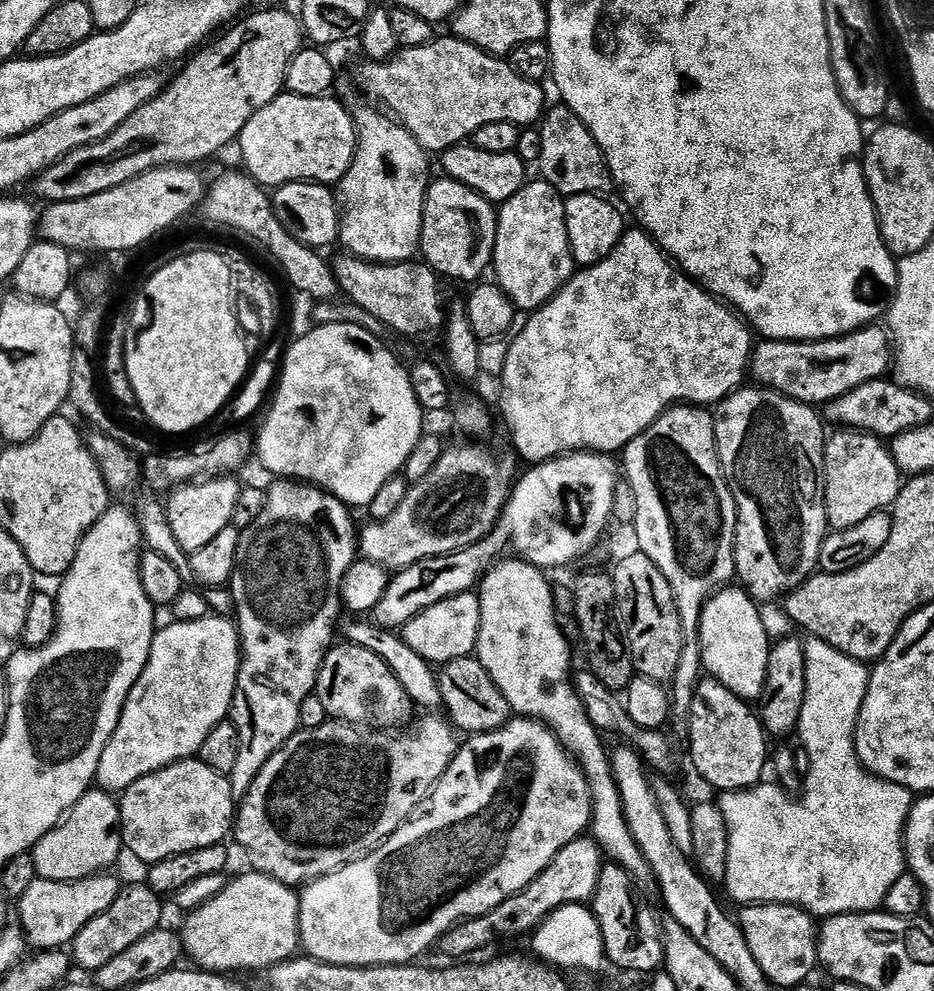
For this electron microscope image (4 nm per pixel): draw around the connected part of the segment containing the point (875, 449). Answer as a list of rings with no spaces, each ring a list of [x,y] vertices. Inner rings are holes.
[[[836,430],[836,433],[829,440],[827,437],[822,448],[823,452],[824,512],[828,515],[829,525],[827,527],[829,529],[858,526],[858,522],[862,522],[862,518],[870,518],[870,514],[881,511],[885,506],[895,504],[902,487],[902,473],[881,437],[859,430]]]

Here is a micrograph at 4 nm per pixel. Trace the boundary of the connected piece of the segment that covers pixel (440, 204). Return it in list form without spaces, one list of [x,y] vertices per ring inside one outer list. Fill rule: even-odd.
[[[447,178],[439,179],[433,179],[424,193],[419,255],[437,277],[479,281],[483,277],[480,275],[484,271],[487,273],[492,266],[497,209],[491,200],[470,190],[465,184]]]

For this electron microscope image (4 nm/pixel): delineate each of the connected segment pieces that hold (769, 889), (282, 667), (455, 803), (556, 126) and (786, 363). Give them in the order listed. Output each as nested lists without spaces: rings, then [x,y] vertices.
[[[815,638],[803,641],[804,645],[804,678],[806,690],[802,702],[802,714],[798,725],[799,743],[804,746],[810,758],[809,772],[803,777],[803,795],[798,802],[790,802],[784,789],[775,783],[765,783],[763,786],[746,788],[739,792],[725,792],[718,800],[720,812],[725,818],[728,827],[728,853],[726,854],[726,876],[723,887],[737,900],[737,905],[749,904],[792,904],[795,908],[803,908],[805,912],[816,918],[829,916],[844,916],[847,912],[875,912],[883,905],[886,894],[894,882],[906,870],[906,853],[904,850],[903,831],[908,826],[908,816],[912,813],[914,793],[909,788],[898,786],[894,782],[884,780],[880,776],[868,771],[861,764],[856,753],[856,723],[858,714],[862,710],[862,702],[866,698],[870,668],[867,663],[850,658],[834,646]]]
[[[280,478],[268,488],[268,497],[264,500],[264,505],[260,508],[260,513],[256,516],[256,521],[244,528],[240,533],[240,543],[236,552],[236,569],[232,572],[230,589],[232,588],[232,604],[236,607],[234,623],[240,633],[240,647],[242,649],[243,660],[240,665],[240,672],[236,678],[236,692],[232,695],[232,711],[230,719],[232,725],[238,730],[238,762],[234,762],[234,770],[231,774],[232,787],[237,793],[247,792],[248,787],[254,782],[254,778],[260,772],[265,762],[282,747],[290,737],[300,728],[300,711],[302,702],[316,691],[316,679],[320,673],[320,667],[324,661],[324,655],[329,648],[333,647],[334,639],[332,635],[336,632],[336,619],[342,613],[342,601],[340,598],[340,587],[342,578],[346,570],[358,558],[358,528],[352,525],[353,513],[349,505],[343,504],[337,496],[331,496],[324,489],[311,484],[297,482],[291,478]]]
[[[512,718],[493,732],[472,734],[459,745],[456,757],[436,781],[427,801],[425,816],[413,815],[402,827],[394,830],[371,852],[365,852],[358,860],[341,864],[337,871],[319,876],[318,879],[303,885],[299,893],[300,942],[305,952],[313,960],[324,964],[337,964],[343,968],[371,968],[382,964],[410,964],[419,961],[419,956],[428,947],[435,945],[440,937],[461,920],[471,920],[474,916],[484,916],[494,910],[506,898],[525,891],[528,883],[535,881],[540,873],[551,866],[558,853],[570,842],[581,839],[589,827],[592,816],[592,792],[588,789],[587,777],[579,767],[574,766],[564,747],[560,745],[552,729],[538,720]]]
[[[563,106],[549,107],[542,117],[540,128],[540,172],[539,175],[561,197],[582,194],[604,194],[613,187],[608,175],[608,163],[604,161],[598,142],[586,130],[586,126],[573,112]]]
[[[865,326],[833,340],[761,339],[750,353],[750,376],[762,388],[781,392],[799,404],[831,405],[833,400],[871,380],[879,380],[890,366],[890,337],[883,327]]]

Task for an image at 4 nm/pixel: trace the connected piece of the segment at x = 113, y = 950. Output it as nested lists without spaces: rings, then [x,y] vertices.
[[[147,883],[132,884],[121,887],[120,893],[108,910],[102,910],[98,918],[86,922],[82,930],[76,935],[76,939],[70,945],[70,955],[77,965],[80,964],[88,971],[88,974],[95,974],[99,968],[110,958],[116,958],[122,954],[122,950],[130,950],[138,938],[146,938],[146,934],[155,932],[161,927],[164,916],[164,904],[159,892],[149,888]]]

